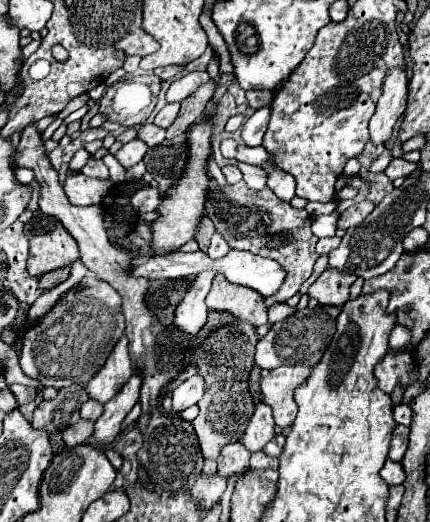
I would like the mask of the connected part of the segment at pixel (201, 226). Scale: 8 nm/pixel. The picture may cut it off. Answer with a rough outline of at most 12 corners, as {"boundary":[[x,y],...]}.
{"boundary":[[202,217],[196,241],[202,251],[208,249],[214,227],[208,217]]}

